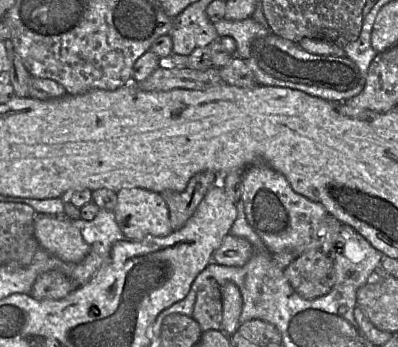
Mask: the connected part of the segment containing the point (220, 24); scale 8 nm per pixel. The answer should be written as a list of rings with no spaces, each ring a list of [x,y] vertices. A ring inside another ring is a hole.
[[[251,17],[238,21],[227,21],[222,19],[215,22],[214,26],[219,38],[230,36],[235,40],[235,56],[243,60],[251,56],[251,47],[254,40],[265,37],[271,33],[269,27],[265,27]]]

